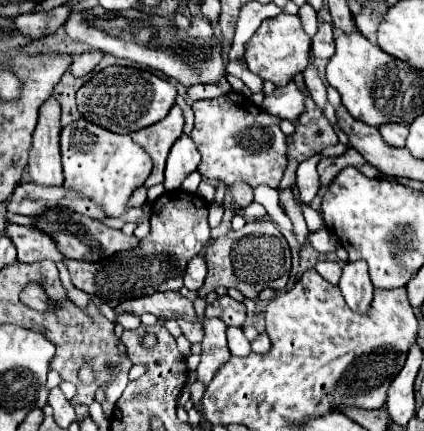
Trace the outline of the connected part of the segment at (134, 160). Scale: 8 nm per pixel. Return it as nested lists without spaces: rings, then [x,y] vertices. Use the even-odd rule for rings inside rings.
[[[85,117],[61,129],[61,163],[65,187],[73,189],[93,203],[97,203],[107,217],[121,217],[127,213],[127,203],[135,189],[139,189],[153,169],[149,153],[139,147],[129,135],[111,133]]]

